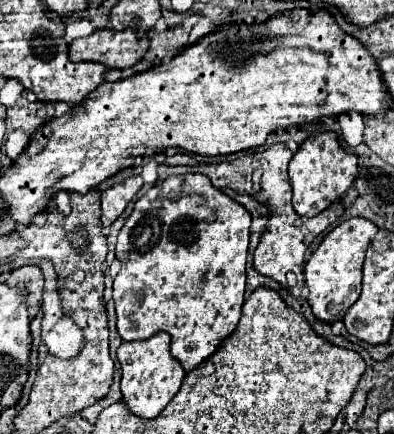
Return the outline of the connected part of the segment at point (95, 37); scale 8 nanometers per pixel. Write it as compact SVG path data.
M133 20L133 24L121 32L103 28L95 30L87 38L73 40L69 46L69 58L75 62L101 62L107 68L129 68L137 64L149 48L149 36L143 34L139 38L135 24L137 20Z

